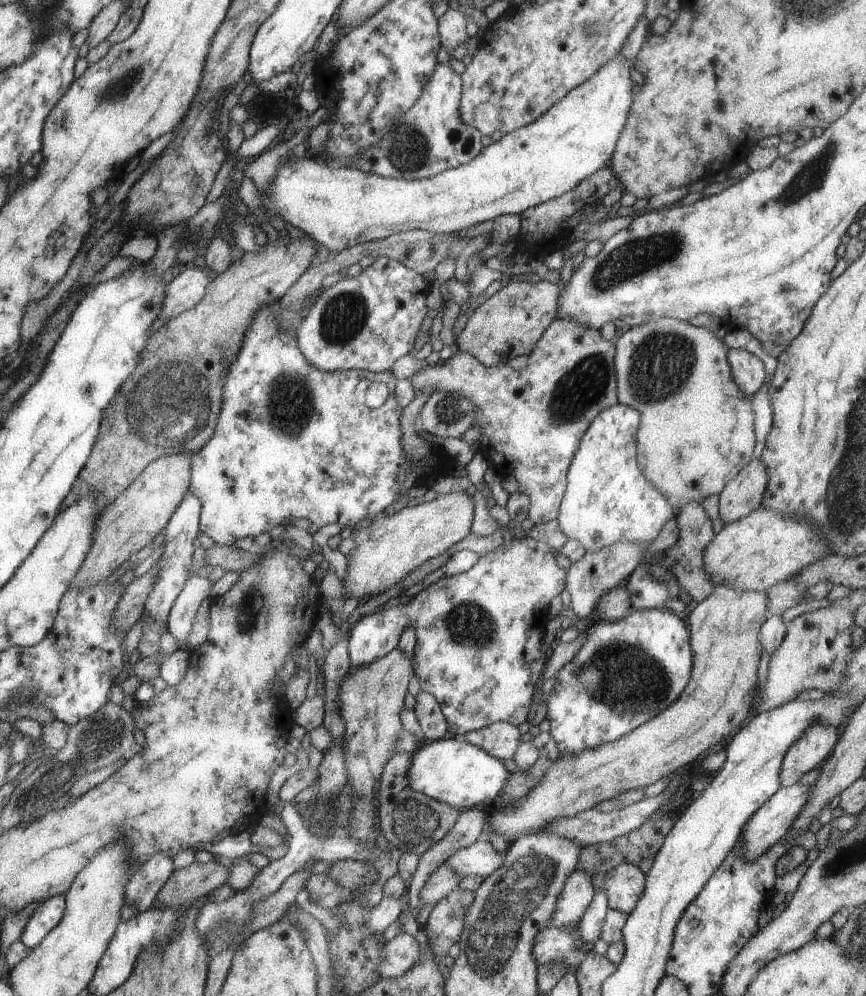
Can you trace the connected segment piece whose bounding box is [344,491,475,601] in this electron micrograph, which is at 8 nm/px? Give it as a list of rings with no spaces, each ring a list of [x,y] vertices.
[[[455,491],[447,494],[438,495],[430,502],[423,502],[414,507],[399,507],[399,511],[388,518],[377,519],[367,528],[354,530],[352,539],[356,542],[356,551],[347,560],[346,584],[347,596],[355,596],[360,601],[383,593],[396,582],[401,581],[411,570],[429,561],[432,557],[438,557],[449,550],[457,542],[471,533],[475,504],[474,496],[469,496],[466,491]]]

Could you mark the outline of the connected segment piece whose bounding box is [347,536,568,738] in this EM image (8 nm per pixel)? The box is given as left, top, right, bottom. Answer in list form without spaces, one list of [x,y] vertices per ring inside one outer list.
[[[513,536],[512,540],[502,541],[492,552],[481,556],[470,570],[443,576],[424,587],[406,604],[381,606],[378,612],[364,615],[353,624],[347,637],[352,669],[385,657],[397,648],[404,632],[411,627],[419,640],[415,671],[420,676],[420,690],[438,701],[447,720],[449,736],[457,738],[498,721],[520,726],[526,720],[526,714],[530,716],[536,682],[548,658],[542,644],[548,622],[548,604],[564,590],[564,578],[568,578],[568,570],[556,562],[556,552],[545,542]]]

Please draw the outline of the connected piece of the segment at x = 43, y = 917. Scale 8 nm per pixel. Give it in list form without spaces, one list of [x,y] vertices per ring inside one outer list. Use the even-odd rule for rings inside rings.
[[[65,895],[49,898],[34,906],[35,911],[26,923],[20,941],[29,949],[44,940],[49,930],[60,924],[65,916]]]

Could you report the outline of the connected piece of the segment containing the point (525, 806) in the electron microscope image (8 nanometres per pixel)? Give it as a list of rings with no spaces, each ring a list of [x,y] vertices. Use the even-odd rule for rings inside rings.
[[[718,585],[712,594],[699,602],[688,616],[693,665],[689,685],[680,693],[674,704],[648,722],[625,734],[620,740],[605,743],[596,749],[586,749],[577,755],[561,756],[544,775],[544,778],[516,804],[510,807],[493,806],[488,824],[512,844],[517,836],[542,832],[553,820],[574,816],[592,809],[599,802],[616,798],[634,789],[644,790],[664,776],[672,775],[680,767],[702,758],[727,741],[742,728],[742,722],[752,715],[758,686],[758,662],[762,658],[759,641],[760,629],[769,617],[769,597],[758,591],[738,592]]]

